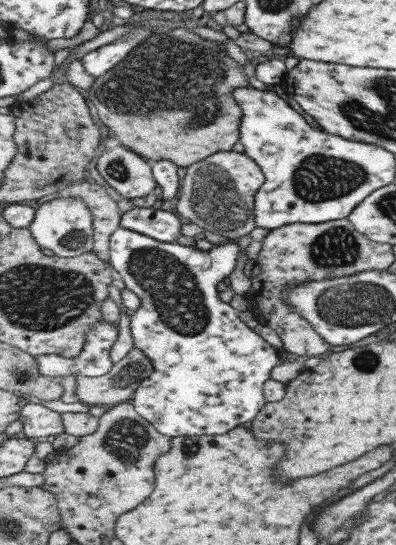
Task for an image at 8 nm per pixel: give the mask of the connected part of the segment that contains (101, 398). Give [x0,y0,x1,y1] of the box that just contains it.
[75,347,153,406]

